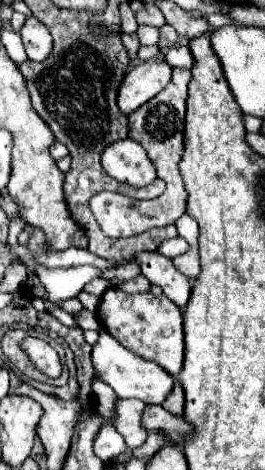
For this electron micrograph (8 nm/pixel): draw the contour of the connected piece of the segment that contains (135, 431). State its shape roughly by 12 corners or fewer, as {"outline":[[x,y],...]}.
{"outline":[[116,400],[114,426],[128,448],[146,440],[142,400]]}

